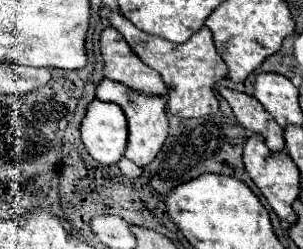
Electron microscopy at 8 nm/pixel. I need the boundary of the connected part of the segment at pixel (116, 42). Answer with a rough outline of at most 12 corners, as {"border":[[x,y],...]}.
{"border":[[102,31],[104,75],[146,95],[166,95],[160,75],[128,49]]}

